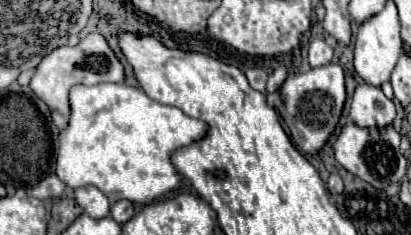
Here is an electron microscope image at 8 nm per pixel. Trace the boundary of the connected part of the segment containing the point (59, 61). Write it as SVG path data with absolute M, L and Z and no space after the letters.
M90 33L90 35L86 35L86 39L82 39L74 47L64 45L64 47L56 47L52 53L48 53L40 61L40 65L36 67L36 73L30 79L30 89L50 109L56 109L62 115L68 115L70 113L68 91L72 85L78 85L78 83L96 85L96 83L106 83L106 81L108 83L122 83L124 81L124 69L122 69L122 63L116 59L116 55L110 51L104 37L98 33Z

